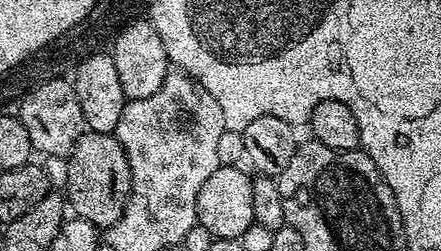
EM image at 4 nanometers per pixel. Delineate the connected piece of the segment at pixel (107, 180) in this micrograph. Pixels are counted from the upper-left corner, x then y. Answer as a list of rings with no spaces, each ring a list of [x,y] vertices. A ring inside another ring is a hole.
[[[83,131],[76,146],[67,159],[68,180],[64,187],[64,196],[69,207],[74,207],[73,215],[79,220],[92,222],[95,228],[110,228],[124,214],[124,206],[130,201],[130,166],[128,154],[124,154],[124,146],[120,146],[117,136],[108,132]]]

